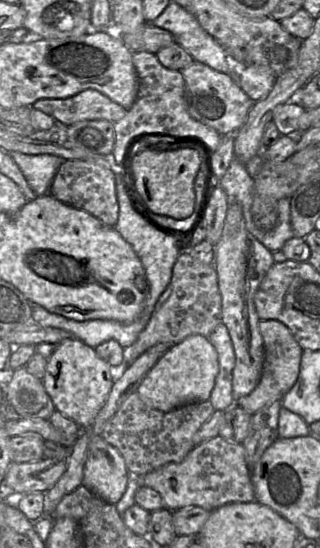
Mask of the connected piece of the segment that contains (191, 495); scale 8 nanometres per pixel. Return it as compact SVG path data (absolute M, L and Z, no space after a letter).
M221 436L196 445L181 462L172 462L142 476L141 485L157 491L165 508L175 511L185 507L201 507L212 511L233 502L251 502L255 492L251 469L245 459L241 443L232 443Z

